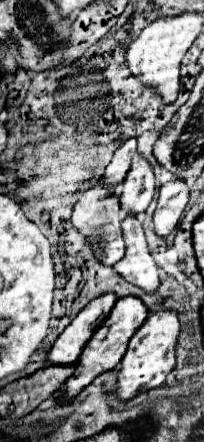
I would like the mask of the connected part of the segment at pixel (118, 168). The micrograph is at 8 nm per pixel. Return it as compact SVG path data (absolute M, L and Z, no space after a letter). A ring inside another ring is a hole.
M131 137L127 139L113 155L111 163L107 165L105 169L105 175L103 175L103 181L111 187L115 187L121 179L125 179L129 167L131 167L131 161L133 161L133 155L137 153L137 139Z

